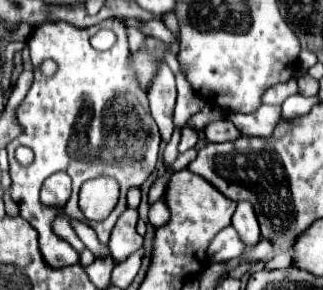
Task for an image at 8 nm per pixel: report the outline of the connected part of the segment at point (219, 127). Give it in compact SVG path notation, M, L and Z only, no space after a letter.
M227 119L221 121L213 121L205 127L205 135L211 143L223 143L223 141L233 141L237 137L241 137L241 131Z

